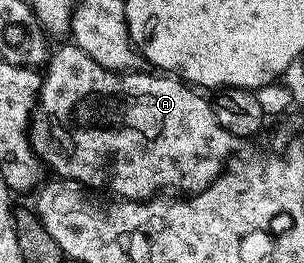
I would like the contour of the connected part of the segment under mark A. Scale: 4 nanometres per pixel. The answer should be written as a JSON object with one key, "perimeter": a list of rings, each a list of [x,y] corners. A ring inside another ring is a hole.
{"perimeter":[[[64,43],[64,47],[50,52],[42,72],[39,98],[29,120],[33,149],[50,170],[51,167],[55,170],[58,178],[77,181],[80,187],[92,192],[108,191],[111,197],[123,201],[142,201],[154,199],[160,193],[204,191],[224,174],[229,160],[236,154],[237,140],[221,129],[214,106],[208,100],[206,103],[198,90],[167,73],[146,75],[143,69],[110,71],[74,43]]]}

